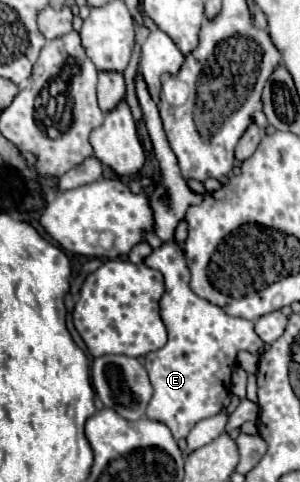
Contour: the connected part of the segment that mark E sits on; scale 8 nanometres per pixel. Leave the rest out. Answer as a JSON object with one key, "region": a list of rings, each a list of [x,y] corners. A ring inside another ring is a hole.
{"region":[[[165,243],[161,249],[153,251],[147,259],[145,265],[151,269],[157,269],[165,277],[165,295],[161,297],[161,317],[167,325],[169,331],[169,341],[163,349],[151,351],[145,357],[145,367],[153,385],[153,397],[147,405],[147,417],[165,423],[175,439],[187,437],[189,431],[205,417],[213,417],[223,409],[223,399],[229,395],[229,385],[231,385],[231,373],[237,367],[237,351],[245,349],[249,353],[257,353],[263,349],[263,341],[255,335],[253,331],[253,321],[241,319],[241,317],[231,317],[227,315],[221,307],[197,297],[189,289],[189,269],[185,261],[183,249],[179,249],[175,243]]]}

